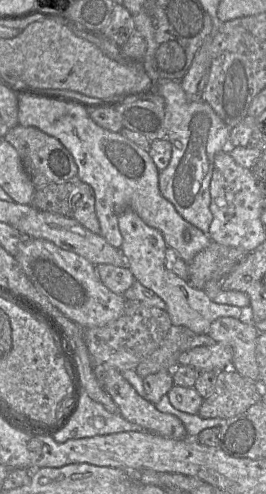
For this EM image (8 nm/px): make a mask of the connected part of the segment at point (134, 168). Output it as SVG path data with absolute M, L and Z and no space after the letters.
M18 95L18 123L23 127L35 127L42 132L58 139L71 153L77 168L77 179L89 184L95 195L95 211L100 223L102 235L106 241L116 249L120 249L123 237L119 230L119 216L127 209L131 209L149 226L158 229L167 247L174 249L184 262L190 263L202 250L207 248L212 240L209 235L184 220L175 207L162 196L159 190L159 170L149 155L149 152L136 145L119 132L111 132L96 124L88 110L81 106L61 101Z

